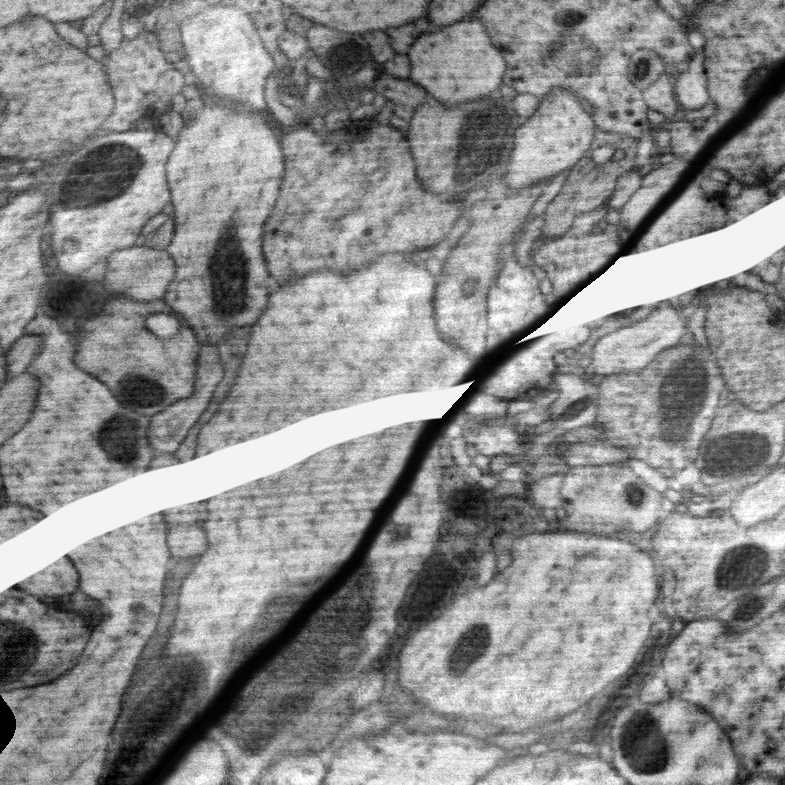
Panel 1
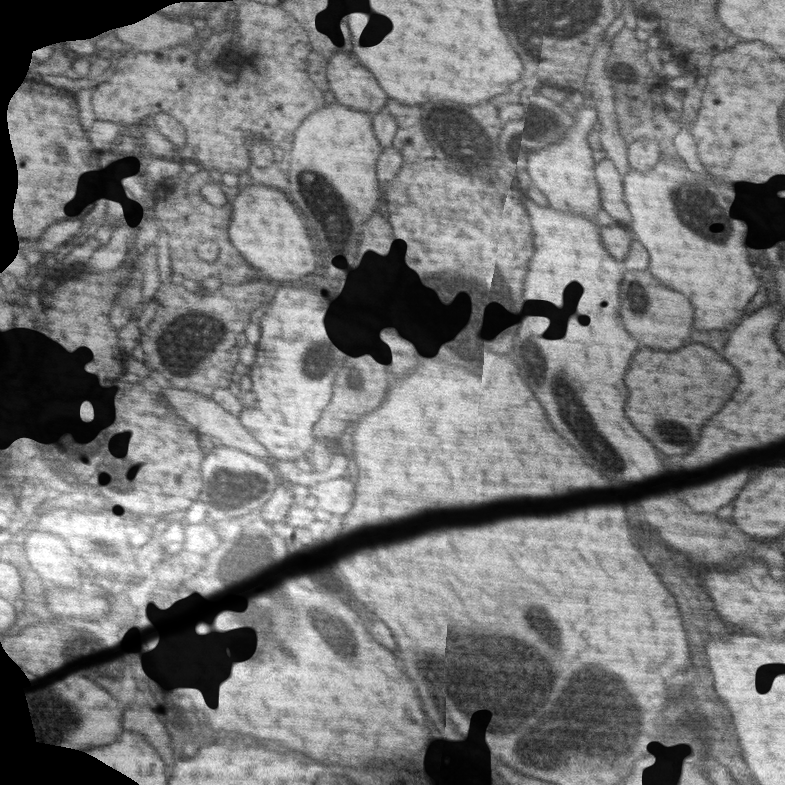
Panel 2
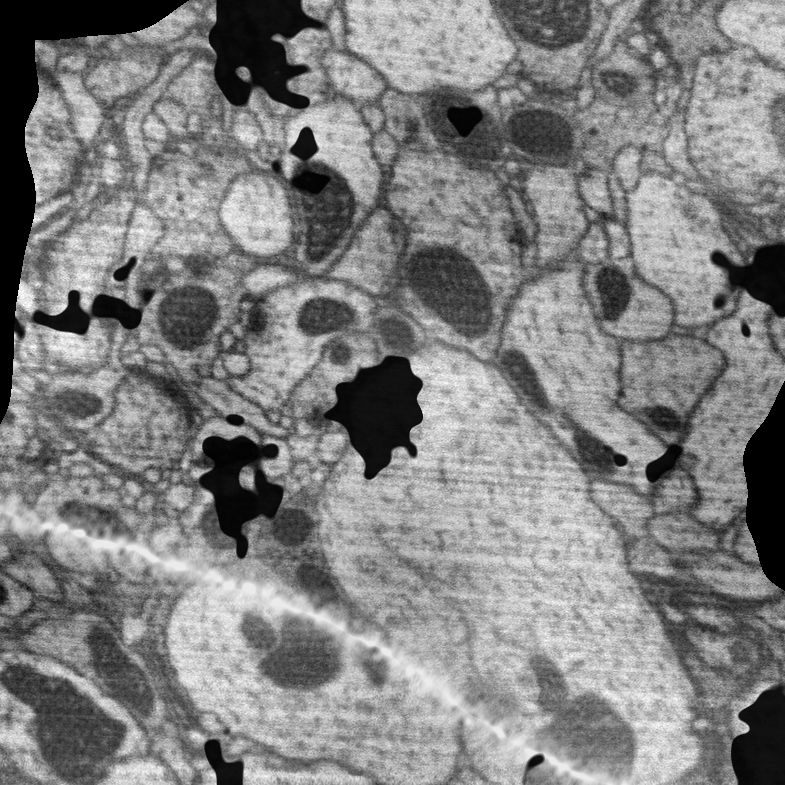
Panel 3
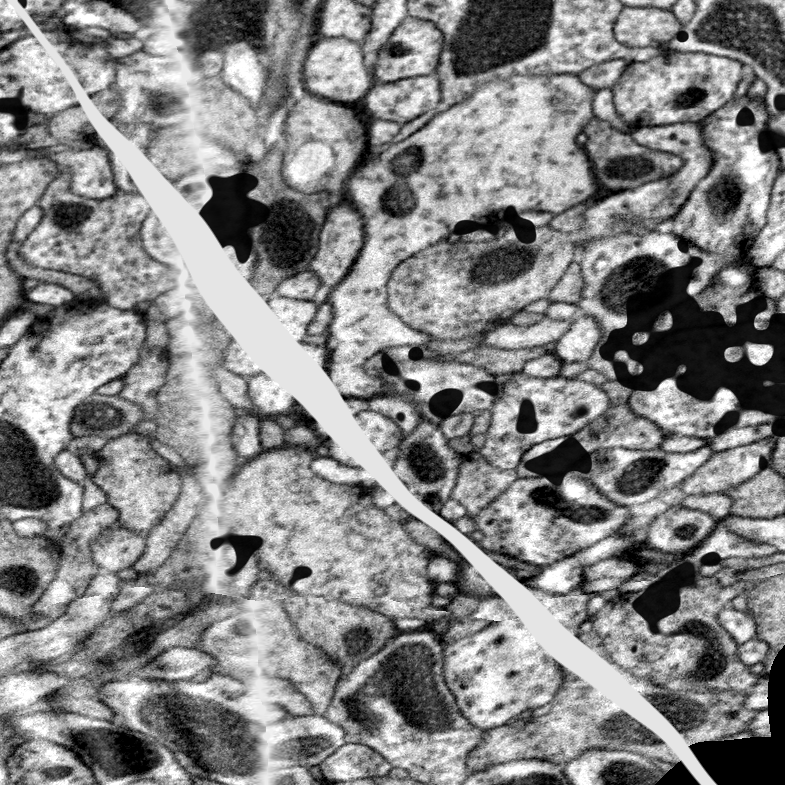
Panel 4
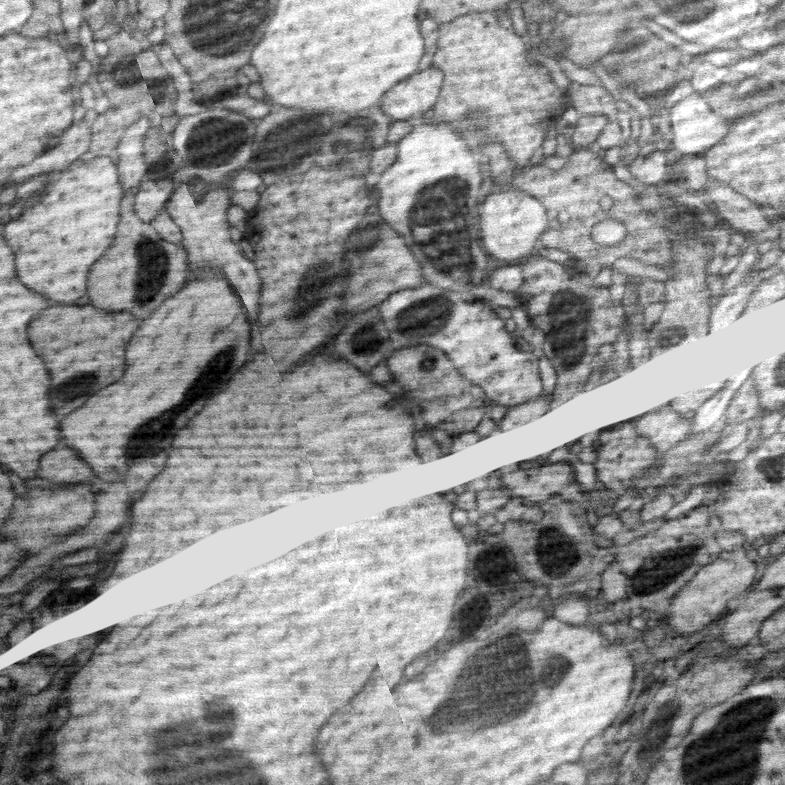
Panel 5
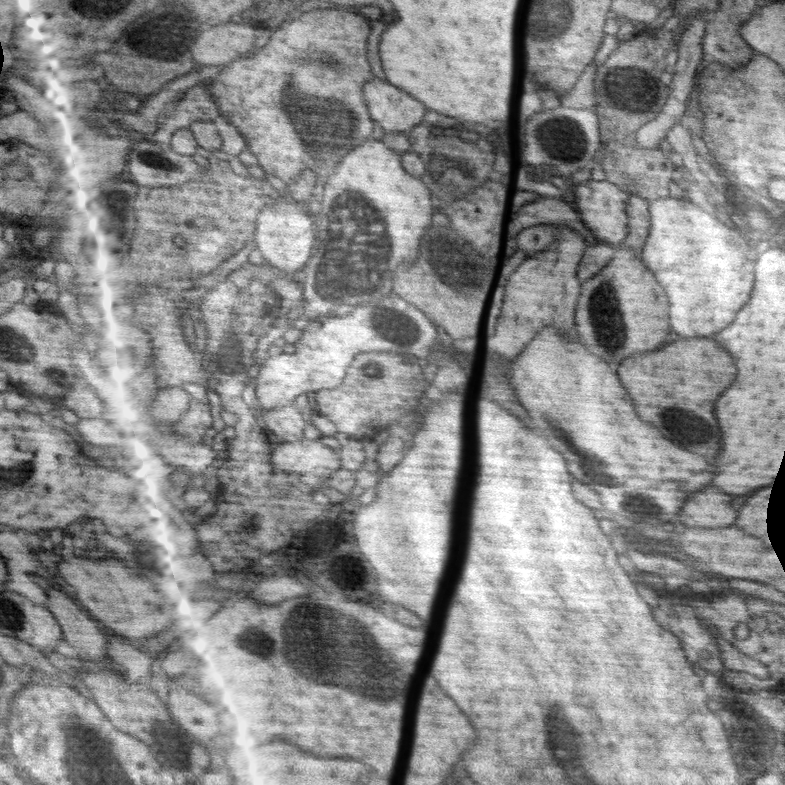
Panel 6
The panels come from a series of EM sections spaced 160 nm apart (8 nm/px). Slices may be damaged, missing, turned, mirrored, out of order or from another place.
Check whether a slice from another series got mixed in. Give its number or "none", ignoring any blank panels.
4

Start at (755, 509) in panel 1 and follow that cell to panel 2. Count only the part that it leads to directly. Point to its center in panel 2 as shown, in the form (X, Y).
(55, 561)

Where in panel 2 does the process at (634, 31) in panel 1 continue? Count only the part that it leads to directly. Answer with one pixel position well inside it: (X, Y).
(262, 86)

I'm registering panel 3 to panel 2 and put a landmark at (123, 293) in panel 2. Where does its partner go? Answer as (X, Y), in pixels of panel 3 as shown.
(111, 263)

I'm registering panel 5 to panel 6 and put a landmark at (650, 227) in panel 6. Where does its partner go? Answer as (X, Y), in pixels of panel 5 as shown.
(109, 205)

